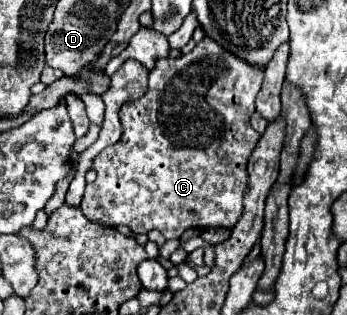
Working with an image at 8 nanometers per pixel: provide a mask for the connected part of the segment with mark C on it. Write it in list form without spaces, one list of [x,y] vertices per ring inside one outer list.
[[[204,37],[200,43],[196,43],[196,47],[180,57],[164,57],[156,63],[156,67],[150,71],[148,77],[148,91],[146,95],[142,95],[136,101],[126,101],[120,107],[120,123],[122,123],[122,137],[120,141],[116,141],[114,145],[108,145],[104,151],[100,151],[94,159],[94,169],[98,171],[98,179],[94,183],[86,185],[86,193],[82,197],[80,209],[82,213],[90,219],[96,221],[100,225],[126,225],[130,227],[134,233],[148,233],[152,229],[158,229],[166,239],[180,239],[180,235],[194,227],[194,229],[208,229],[208,227],[234,227],[242,215],[242,195],[246,189],[246,161],[250,157],[250,153],[254,151],[260,135],[252,129],[250,125],[250,117],[256,111],[254,107],[254,99],[260,91],[262,85],[262,73],[264,67],[256,67],[250,65],[248,61],[240,61],[240,57],[234,57],[234,53],[222,49],[212,37]]]

